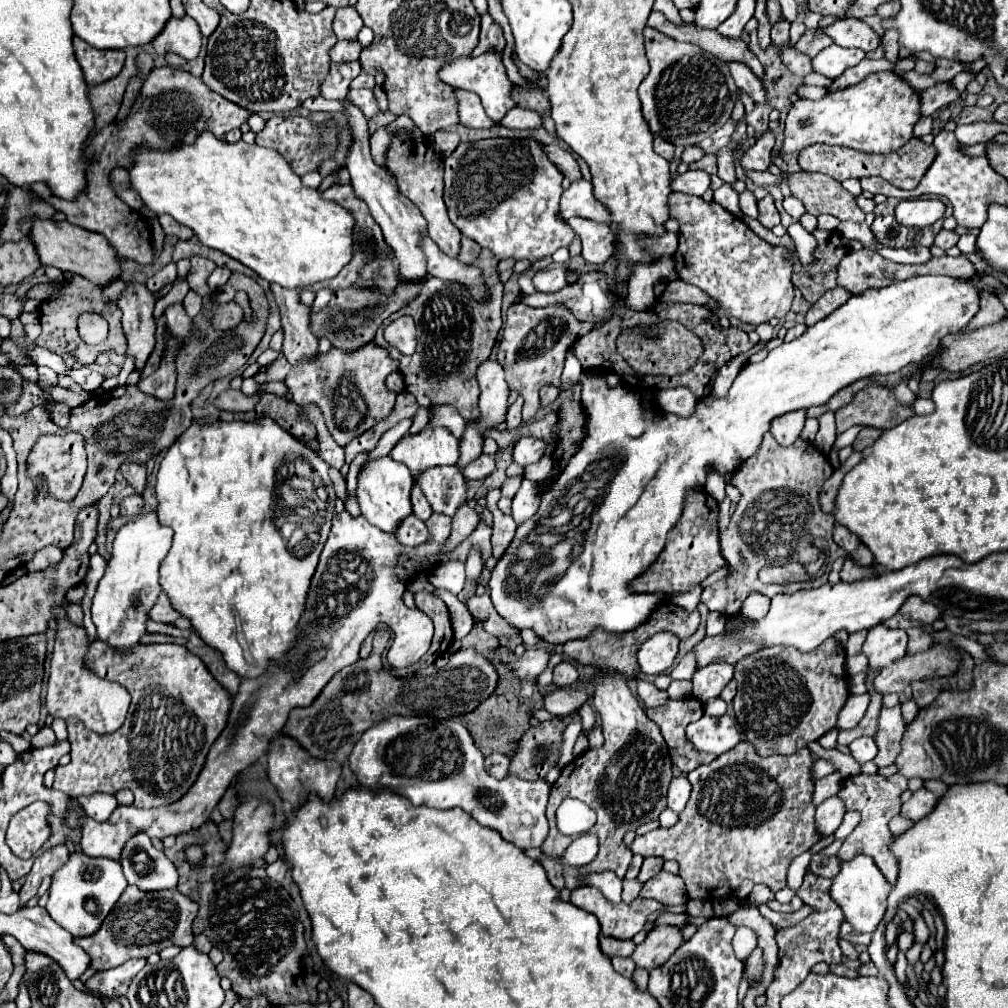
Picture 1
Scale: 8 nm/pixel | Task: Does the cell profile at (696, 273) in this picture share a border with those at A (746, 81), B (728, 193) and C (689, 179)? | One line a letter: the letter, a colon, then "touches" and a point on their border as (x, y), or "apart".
A: apart
B: touches (727, 209)
C: touches (687, 193)

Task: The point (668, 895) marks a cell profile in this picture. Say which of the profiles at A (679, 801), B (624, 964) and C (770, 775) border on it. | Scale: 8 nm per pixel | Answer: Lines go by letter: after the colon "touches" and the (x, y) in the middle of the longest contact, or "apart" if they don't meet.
A: apart
B: apart
C: touches (684, 885)

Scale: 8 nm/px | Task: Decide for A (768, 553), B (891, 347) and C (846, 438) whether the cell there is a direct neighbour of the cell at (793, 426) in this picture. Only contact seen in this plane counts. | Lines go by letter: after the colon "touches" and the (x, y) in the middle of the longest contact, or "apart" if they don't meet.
A: touches (780, 443)
B: touches (784, 413)
C: apart

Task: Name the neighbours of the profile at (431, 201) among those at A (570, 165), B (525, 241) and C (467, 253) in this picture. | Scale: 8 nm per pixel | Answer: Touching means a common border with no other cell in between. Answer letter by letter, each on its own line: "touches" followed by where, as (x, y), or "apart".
A: apart
B: touches (444, 202)
C: touches (459, 247)

